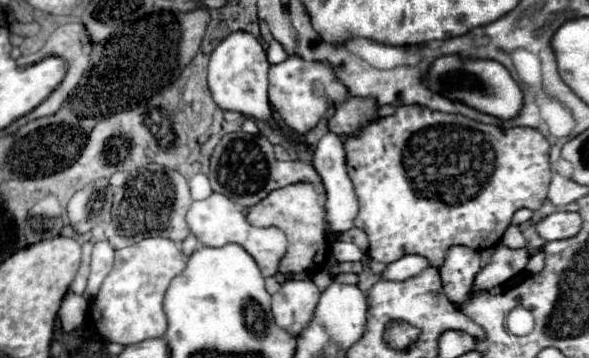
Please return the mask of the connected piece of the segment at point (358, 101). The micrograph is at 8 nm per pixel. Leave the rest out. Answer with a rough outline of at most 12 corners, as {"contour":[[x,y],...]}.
{"contour":[[348,98],[328,120],[334,134],[354,134],[372,122],[376,102]]}

